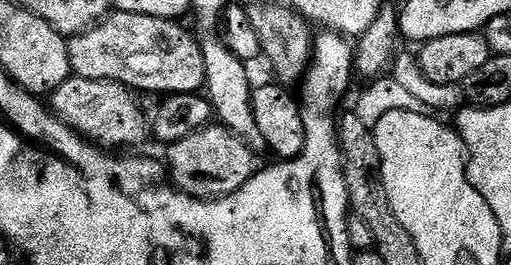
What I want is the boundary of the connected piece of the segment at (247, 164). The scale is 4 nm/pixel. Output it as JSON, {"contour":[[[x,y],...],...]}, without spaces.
{"contour":[[[212,123],[206,129],[166,146],[165,153],[165,165],[175,188],[180,193],[200,199],[229,195],[241,188],[257,171],[256,154],[245,143],[241,143],[237,135],[233,135],[218,123]]]}

